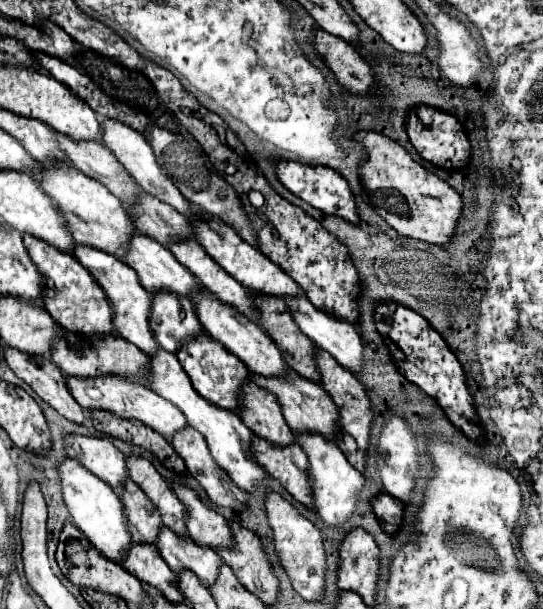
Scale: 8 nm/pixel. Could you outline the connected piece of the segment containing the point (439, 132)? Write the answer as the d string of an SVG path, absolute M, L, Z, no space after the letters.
M412 108L408 112L406 126L412 146L424 160L442 168L466 168L466 164L470 162L470 140L466 136L464 126L452 114L438 112L434 108Z

